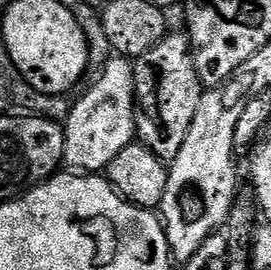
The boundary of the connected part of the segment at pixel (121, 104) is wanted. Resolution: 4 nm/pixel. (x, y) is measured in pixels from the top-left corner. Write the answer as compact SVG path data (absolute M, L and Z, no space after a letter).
M115 57L102 76L86 91L86 96L64 119L66 163L78 173L102 173L129 143L135 142L138 130L136 106L136 67L129 58Z

